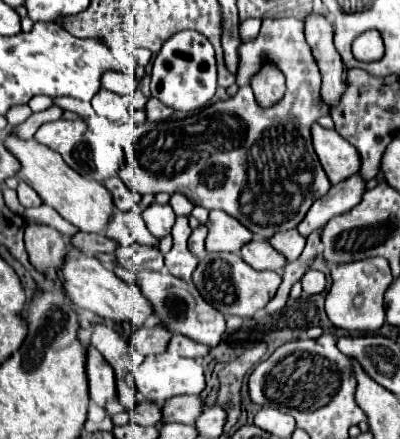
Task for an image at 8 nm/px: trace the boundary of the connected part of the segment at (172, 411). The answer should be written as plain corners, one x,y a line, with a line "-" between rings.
173,397
161,405
161,421
163,423
189,423
201,415
201,399
199,397

